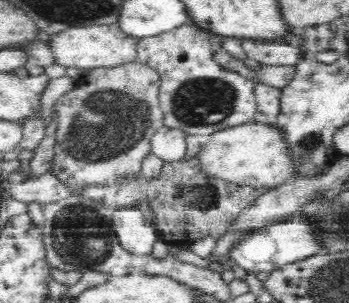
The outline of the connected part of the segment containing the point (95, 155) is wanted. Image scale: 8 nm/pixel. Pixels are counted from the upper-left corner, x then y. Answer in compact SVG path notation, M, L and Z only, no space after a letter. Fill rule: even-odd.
M138 62L86 72L84 82L64 94L55 105L55 111L59 112L60 118L52 173L70 183L103 183L119 177L122 173L140 171L141 164L151 153L152 138L160 128L166 126L159 100L161 85L162 76L146 64Z

